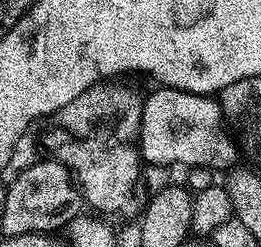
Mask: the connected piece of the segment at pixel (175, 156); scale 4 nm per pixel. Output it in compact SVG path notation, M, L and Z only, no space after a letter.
M168 87L154 88L150 97L144 98L141 116L141 145L139 152L149 165L185 165L190 168L228 170L239 154L236 142L226 129L221 104L212 96Z

